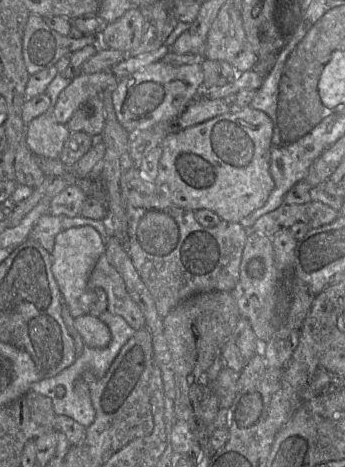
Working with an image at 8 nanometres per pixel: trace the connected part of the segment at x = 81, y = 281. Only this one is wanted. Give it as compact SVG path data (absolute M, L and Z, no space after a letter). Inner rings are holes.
M80 225L63 229L55 237L51 251L51 269L67 307L87 289L87 281L99 257L105 253L105 238L92 226Z

